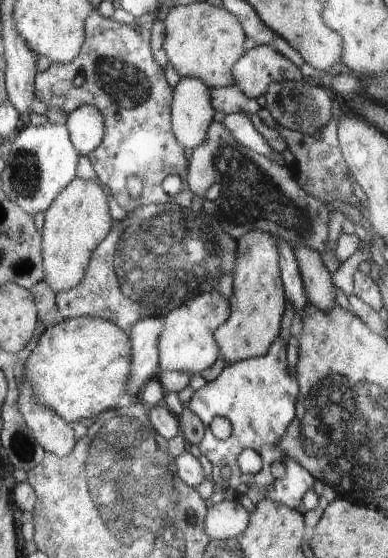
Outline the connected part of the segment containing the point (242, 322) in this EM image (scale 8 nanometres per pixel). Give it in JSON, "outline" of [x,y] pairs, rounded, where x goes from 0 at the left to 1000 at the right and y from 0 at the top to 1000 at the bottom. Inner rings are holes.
{"outline":[[[649,412],[611,432],[613,464],[601,482],[601,523],[593,532],[595,568],[557,593],[575,642],[588,652],[686,636],[722,597],[737,536],[716,486],[724,453],[714,428],[675,412]]]}

